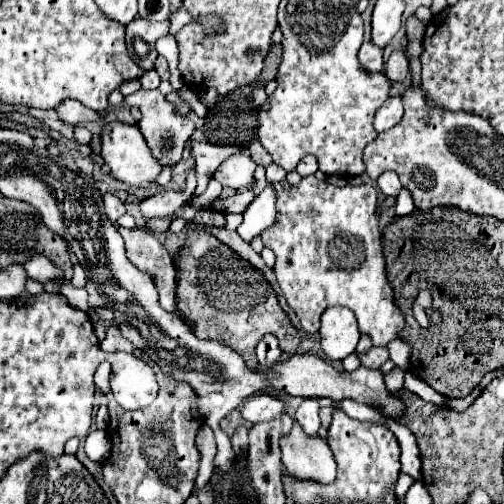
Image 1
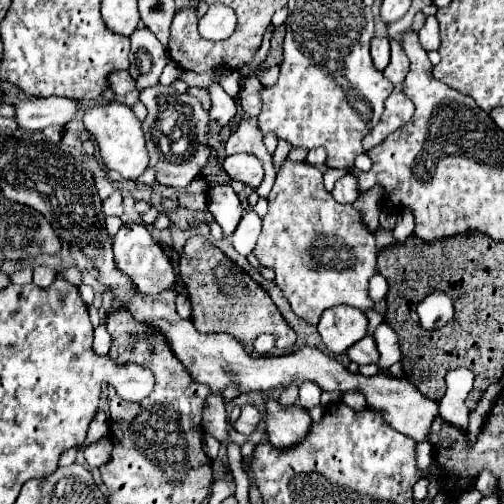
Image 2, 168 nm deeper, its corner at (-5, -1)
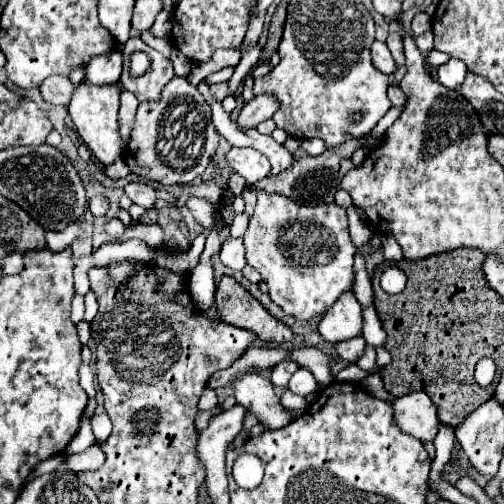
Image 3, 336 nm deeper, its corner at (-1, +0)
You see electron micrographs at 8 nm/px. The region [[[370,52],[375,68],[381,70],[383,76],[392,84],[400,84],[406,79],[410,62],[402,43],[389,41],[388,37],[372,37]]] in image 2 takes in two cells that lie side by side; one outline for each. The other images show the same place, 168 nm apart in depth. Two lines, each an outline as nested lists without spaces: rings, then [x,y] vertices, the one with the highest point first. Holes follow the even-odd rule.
[[[372,37],[370,52],[375,68],[384,71],[390,63],[391,41],[389,41],[388,37]]]
[[[396,40],[391,41],[390,63],[382,71],[383,76],[394,85],[400,84],[406,79],[409,69],[410,62],[408,56],[404,53],[402,43]]]

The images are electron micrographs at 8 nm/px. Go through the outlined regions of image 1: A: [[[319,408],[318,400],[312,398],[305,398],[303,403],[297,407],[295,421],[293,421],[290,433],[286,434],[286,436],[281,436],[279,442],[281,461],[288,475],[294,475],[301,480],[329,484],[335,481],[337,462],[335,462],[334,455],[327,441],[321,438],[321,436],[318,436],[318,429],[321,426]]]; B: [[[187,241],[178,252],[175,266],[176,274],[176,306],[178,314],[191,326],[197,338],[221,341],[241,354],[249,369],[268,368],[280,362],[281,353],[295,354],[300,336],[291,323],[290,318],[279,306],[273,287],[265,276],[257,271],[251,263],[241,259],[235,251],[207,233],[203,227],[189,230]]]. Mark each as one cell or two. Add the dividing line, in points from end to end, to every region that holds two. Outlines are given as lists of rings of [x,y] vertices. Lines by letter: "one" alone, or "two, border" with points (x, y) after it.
A: two, border (295, 419), (306, 432), (317, 436)
B: two, border (281, 352), (277, 339), (271, 333), (265, 334), (256, 343), (254, 349), (260, 367)

